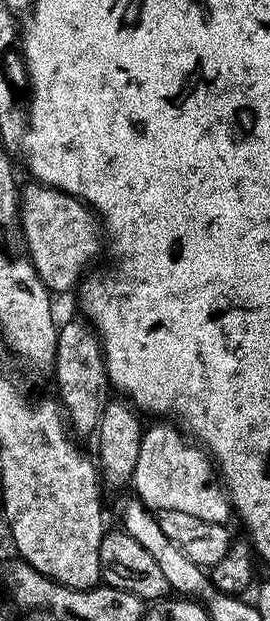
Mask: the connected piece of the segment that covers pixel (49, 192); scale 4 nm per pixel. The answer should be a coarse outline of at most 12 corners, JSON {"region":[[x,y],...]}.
{"region":[[54,186],[21,191],[35,272],[76,291],[103,254],[93,209]]}

